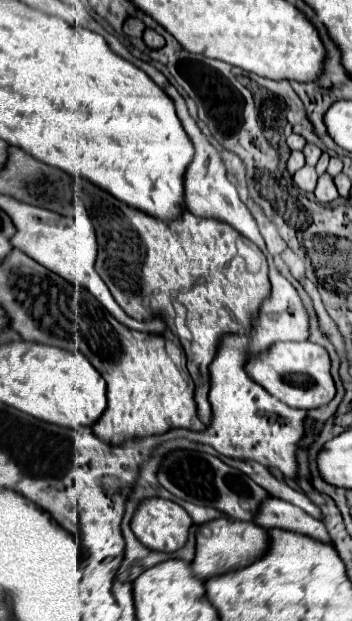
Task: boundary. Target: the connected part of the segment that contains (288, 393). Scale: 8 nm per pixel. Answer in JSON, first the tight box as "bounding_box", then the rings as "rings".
{"bounding_box":[246,342,336,408],"rings":[[[278,342],[268,352],[258,354],[246,364],[248,374],[272,396],[292,408],[320,408],[336,396],[336,384],[330,374],[332,360],[328,352],[312,342]]]}

